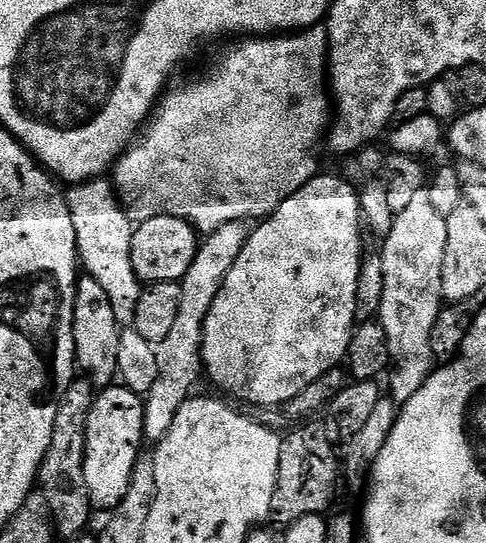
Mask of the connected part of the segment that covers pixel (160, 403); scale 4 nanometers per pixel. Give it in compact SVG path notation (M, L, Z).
M231 222L218 228L214 234L209 234L203 239L200 251L196 254L194 264L190 264L190 272L186 272L183 282L180 283L182 288L182 308L178 312L178 320L174 323L174 328L170 331L170 336L162 340L160 346L155 347L158 358L158 378L154 386L150 388L146 395L144 404L144 437L152 444L159 444L170 432L178 412L184 406L189 398L193 397L196 381L202 378L202 359L204 356L204 325L210 316L210 308L214 308L214 300L218 300L220 286L226 280L230 268L238 260L244 245L248 242L250 226L248 222Z

